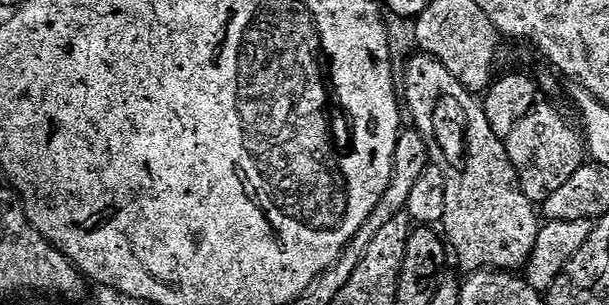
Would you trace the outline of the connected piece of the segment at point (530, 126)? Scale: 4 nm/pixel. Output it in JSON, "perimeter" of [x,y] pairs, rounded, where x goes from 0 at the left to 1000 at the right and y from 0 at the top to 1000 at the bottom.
{"perimeter":[[[885,334],[828,459],[837,531],[854,544],[860,567],[859,623],[870,662],[897,662],[900,643],[961,541],[964,472],[954,423],[944,413],[913,351]]]}

